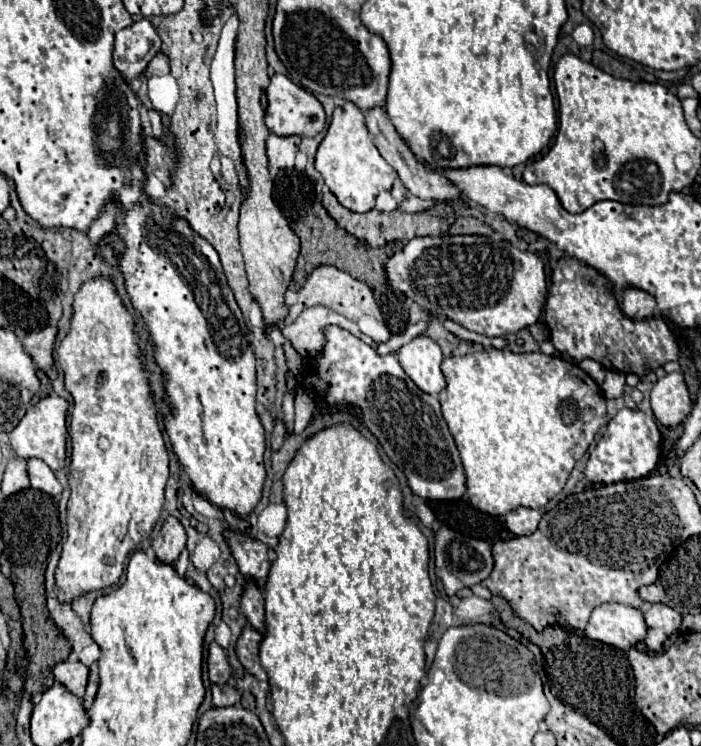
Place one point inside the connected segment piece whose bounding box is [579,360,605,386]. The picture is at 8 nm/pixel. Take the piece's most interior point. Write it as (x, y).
(594, 370)

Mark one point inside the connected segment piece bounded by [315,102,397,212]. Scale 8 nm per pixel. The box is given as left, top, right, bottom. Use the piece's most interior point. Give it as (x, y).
(355, 172)

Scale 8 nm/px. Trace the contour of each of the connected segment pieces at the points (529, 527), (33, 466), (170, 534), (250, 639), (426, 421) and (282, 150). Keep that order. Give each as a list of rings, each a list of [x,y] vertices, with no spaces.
[[[517,508],[511,510],[505,518],[507,528],[517,534],[517,536],[527,536],[533,534],[537,530],[537,524],[541,520],[541,510],[533,510],[533,508]]]
[[[31,458],[27,460],[27,472],[29,472],[29,480],[31,480],[31,488],[35,490],[41,490],[49,496],[59,496],[61,494],[61,484],[57,482],[53,470],[43,462],[43,460],[37,460],[37,458]]]
[[[169,516],[151,546],[155,550],[157,560],[161,560],[163,564],[175,564],[181,550],[185,548],[185,542],[187,542],[185,528],[181,526],[181,522],[177,518]]]
[[[247,624],[243,628],[239,640],[237,640],[235,652],[237,652],[237,658],[247,672],[251,672],[259,680],[267,680],[267,674],[259,664],[259,642],[261,642],[261,638],[263,638],[263,634],[257,632],[251,624]]]
[[[327,326],[327,328],[323,328],[323,334],[325,334],[325,346],[317,358],[315,374],[305,376],[303,384],[309,384],[317,392],[321,392],[329,406],[349,404],[349,406],[361,408],[363,424],[379,440],[381,448],[391,458],[391,462],[401,468],[401,472],[407,478],[409,488],[417,496],[427,498],[427,500],[457,500],[457,498],[461,498],[465,492],[463,464],[461,464],[457,446],[453,442],[453,436],[443,420],[437,396],[421,392],[413,384],[413,380],[403,372],[403,368],[399,366],[395,356],[379,356],[375,348],[371,348],[363,340],[355,338],[351,332],[347,332],[339,326]]]
[[[269,134],[267,138],[267,158],[269,158],[269,166],[271,168],[293,168],[293,160],[295,160],[295,152],[299,148],[301,138],[299,136],[275,136]]]

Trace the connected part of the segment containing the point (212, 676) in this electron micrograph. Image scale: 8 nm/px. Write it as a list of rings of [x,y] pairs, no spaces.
[[[217,642],[209,644],[207,670],[209,670],[209,680],[215,682],[215,684],[225,684],[231,676],[231,666],[227,662],[227,654]]]

